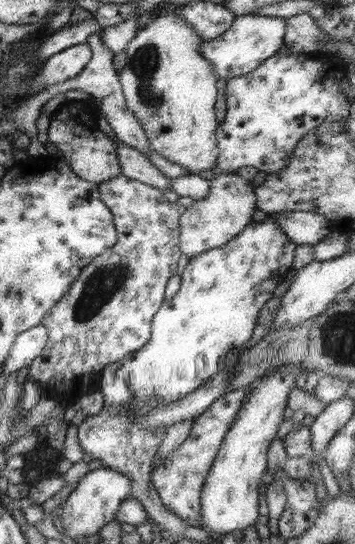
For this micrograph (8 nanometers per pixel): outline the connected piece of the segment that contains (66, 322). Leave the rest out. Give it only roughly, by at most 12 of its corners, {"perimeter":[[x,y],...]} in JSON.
{"perimeter":[[99,183],[116,244],[83,267],[28,367],[57,401],[144,347],[186,207]]}

